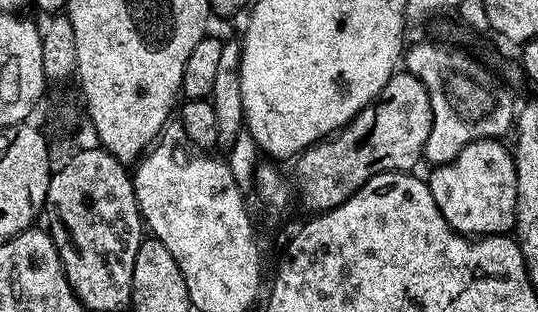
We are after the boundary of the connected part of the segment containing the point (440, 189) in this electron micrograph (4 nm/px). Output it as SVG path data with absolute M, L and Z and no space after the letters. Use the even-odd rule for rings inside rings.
M499 140L468 143L448 163L429 170L428 184L436 207L456 233L471 239L506 235L514 228L514 213L518 209L518 176L514 154Z

